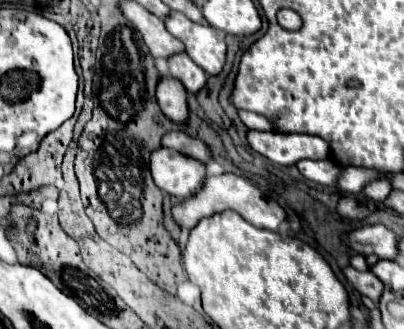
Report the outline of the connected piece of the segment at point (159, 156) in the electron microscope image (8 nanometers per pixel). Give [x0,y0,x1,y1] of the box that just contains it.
[151,147,205,199]

